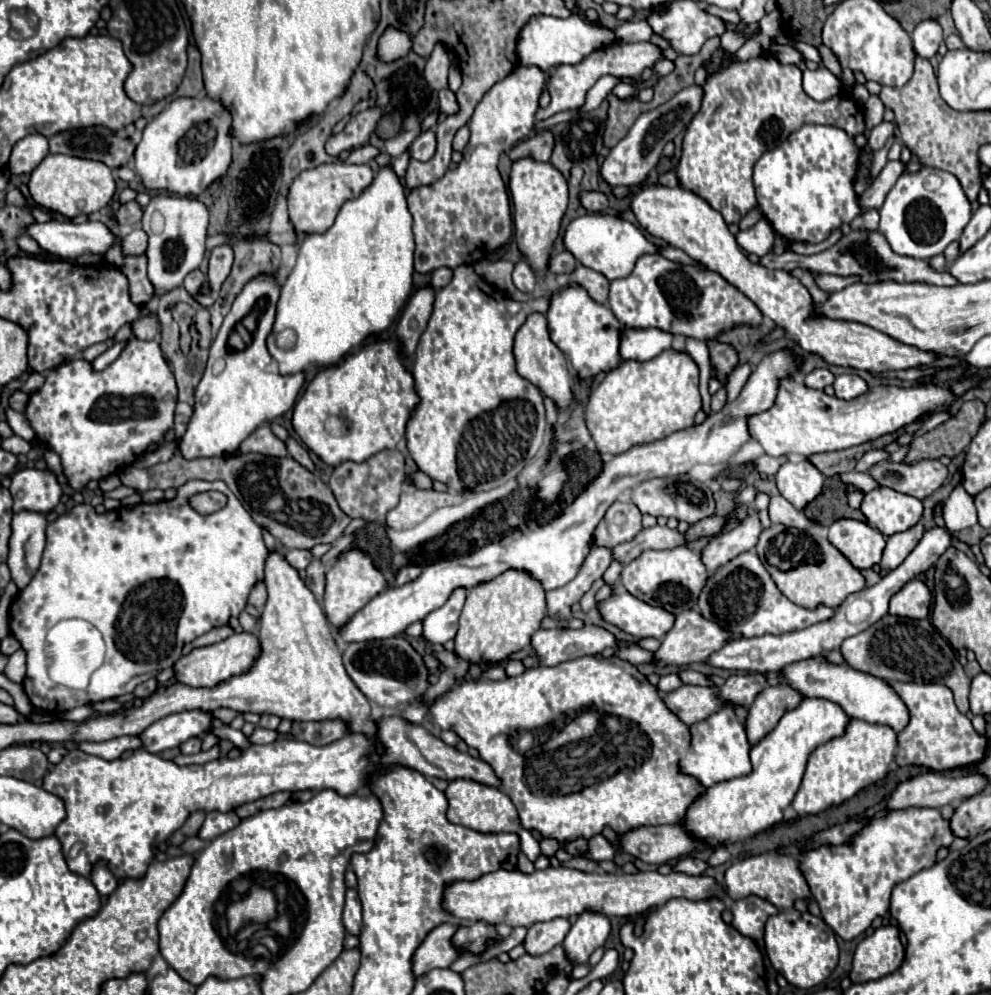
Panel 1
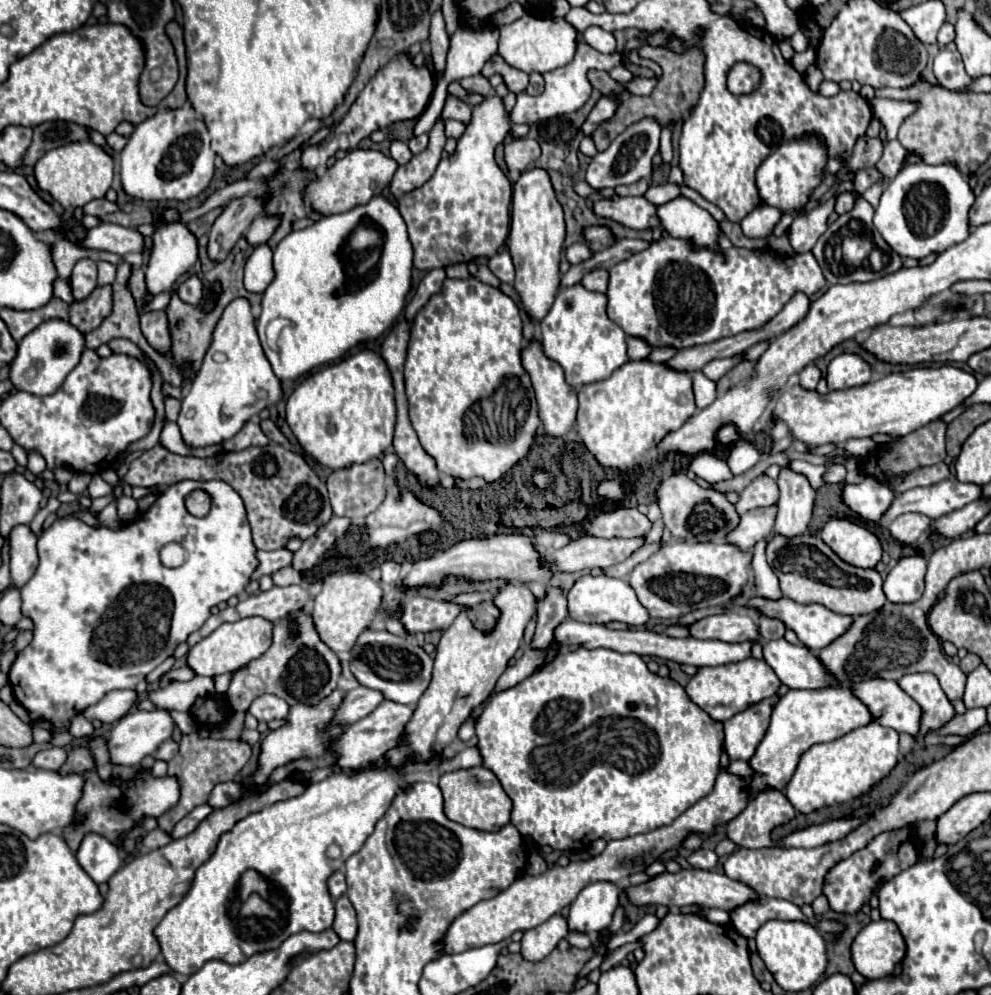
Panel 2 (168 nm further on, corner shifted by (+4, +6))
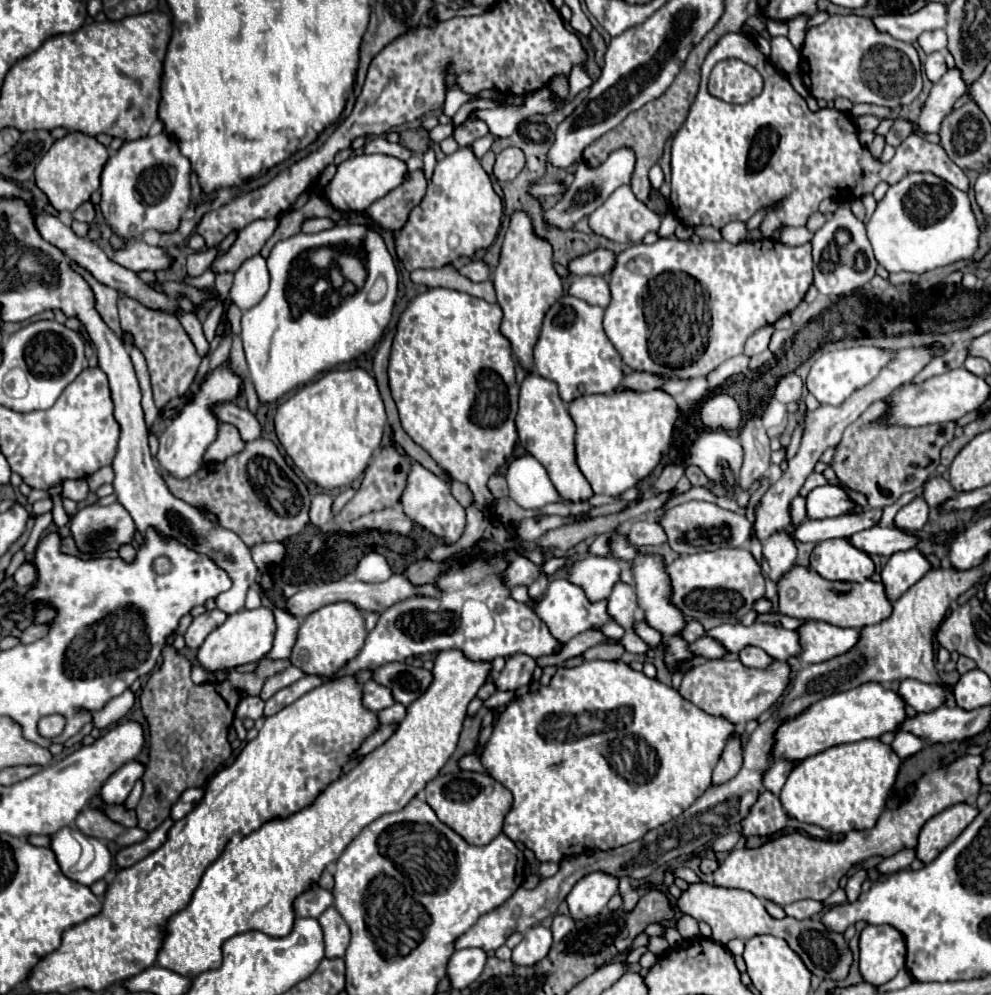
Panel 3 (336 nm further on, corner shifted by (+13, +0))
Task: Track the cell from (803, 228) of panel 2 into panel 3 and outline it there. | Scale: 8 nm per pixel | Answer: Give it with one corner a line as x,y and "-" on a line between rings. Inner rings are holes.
725,34
717,46
707,54
703,66
701,66
701,88
699,94
689,110
689,116
685,124
679,128
679,132
673,136
671,146
671,212
685,224
685,226
701,226
711,224
715,228
725,226
727,222
739,220
747,222
755,212
761,208
771,208
759,230
763,238
773,238
777,230
783,226
805,226
807,218
817,212
817,206
825,198
837,198
839,202
863,198
867,194
873,194
875,186
879,182
887,182
889,186
897,184
905,174
913,172
929,172
945,182
953,184
955,188
967,192
969,190
969,178
965,172
947,156
941,144
931,144
919,134
907,136
899,146
891,162
881,162
871,156
871,152
861,146
857,140
857,128
853,126
853,120
835,110
835,108
821,108
819,112
811,112
807,108
807,102
793,90
787,76
781,74
773,62
759,52
753,40
749,40
743,34
-
725,58
739,58
747,62
749,66
756,68
765,80
763,92
753,98
747,104
727,104
707,92
707,80
711,68

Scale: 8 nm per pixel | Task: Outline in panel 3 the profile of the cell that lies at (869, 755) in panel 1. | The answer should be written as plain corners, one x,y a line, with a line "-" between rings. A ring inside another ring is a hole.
879,740
841,744
809,756
793,768
781,790
781,804
785,812
799,822
821,826
833,834
869,830
877,824
881,812
885,810
899,768
901,758
893,754
891,746

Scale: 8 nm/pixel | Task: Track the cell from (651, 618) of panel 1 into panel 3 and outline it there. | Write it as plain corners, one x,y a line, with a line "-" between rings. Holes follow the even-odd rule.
551,578
549,586
547,586
547,594
541,600
529,600
527,604
547,624
549,632
563,644
569,642
573,636
577,636
585,630
591,630
595,626
603,626
605,622
611,620
605,610
607,600
605,602
589,602
585,598
585,592
579,586
573,586
565,578

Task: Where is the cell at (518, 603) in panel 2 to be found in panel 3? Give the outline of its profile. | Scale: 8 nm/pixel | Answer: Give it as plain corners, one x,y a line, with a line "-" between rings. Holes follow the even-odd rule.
445,650
437,654
433,668
433,682
429,690
417,698
417,702
407,706
405,720
399,722
397,732
381,744
377,750
367,754
353,770
343,774
337,782
333,782
327,790
319,794
313,806
285,818
265,822
259,830
245,836
241,842
229,842
225,852
205,870
201,884
197,886
191,906
175,914
167,922
167,936
163,940
163,948
157,956
157,964
161,968
173,970
181,976
195,978
205,970
217,968
221,964
221,944
235,934
243,934
249,930
261,930
269,936
285,936
289,934
289,926
293,926
293,900
295,896
307,892
313,882
319,880
321,872
329,862
335,862
345,846
373,820
383,814
397,812
415,798
427,782
431,782
439,770
445,766
449,756
455,752
459,732
463,720
467,716
467,704
475,698
477,690
485,684
487,674
491,672
489,662
469,662
459,650

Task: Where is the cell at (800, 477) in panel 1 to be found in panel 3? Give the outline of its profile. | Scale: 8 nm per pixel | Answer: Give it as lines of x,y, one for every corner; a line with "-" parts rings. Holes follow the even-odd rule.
785,532
773,534
773,538
767,538
763,542
761,568
765,576
775,584
793,568
795,558
797,558
795,542
789,542
789,538
785,538

